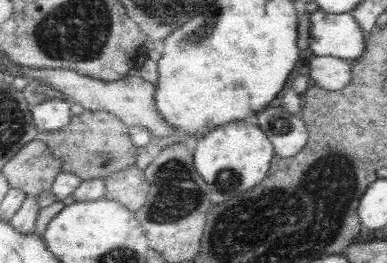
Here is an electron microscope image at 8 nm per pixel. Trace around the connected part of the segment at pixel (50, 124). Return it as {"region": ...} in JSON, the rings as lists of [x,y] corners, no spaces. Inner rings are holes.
{"region":[[[52,98],[42,103],[32,105],[33,119],[40,132],[56,132],[72,123],[73,116],[70,110],[71,102],[60,98]]]}

